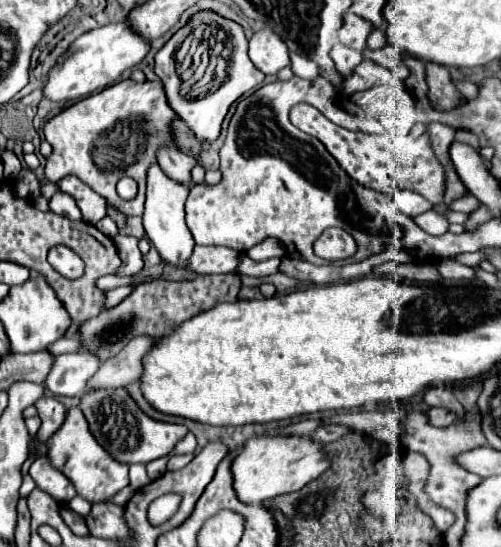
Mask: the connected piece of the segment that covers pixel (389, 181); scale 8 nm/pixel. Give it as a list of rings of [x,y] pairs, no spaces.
[[[296,104],[290,110],[290,120],[302,132],[318,138],[326,146],[326,150],[338,160],[338,164],[362,186],[390,196],[402,188],[408,188],[422,194],[432,204],[442,202],[444,170],[438,158],[434,156],[434,150],[430,150],[430,138],[426,138],[428,124],[418,122],[412,128],[412,132],[404,138],[392,138],[388,134],[372,136],[372,134],[350,132],[346,128],[340,128],[332,124],[326,116],[322,116],[316,108],[310,108],[308,104]]]

